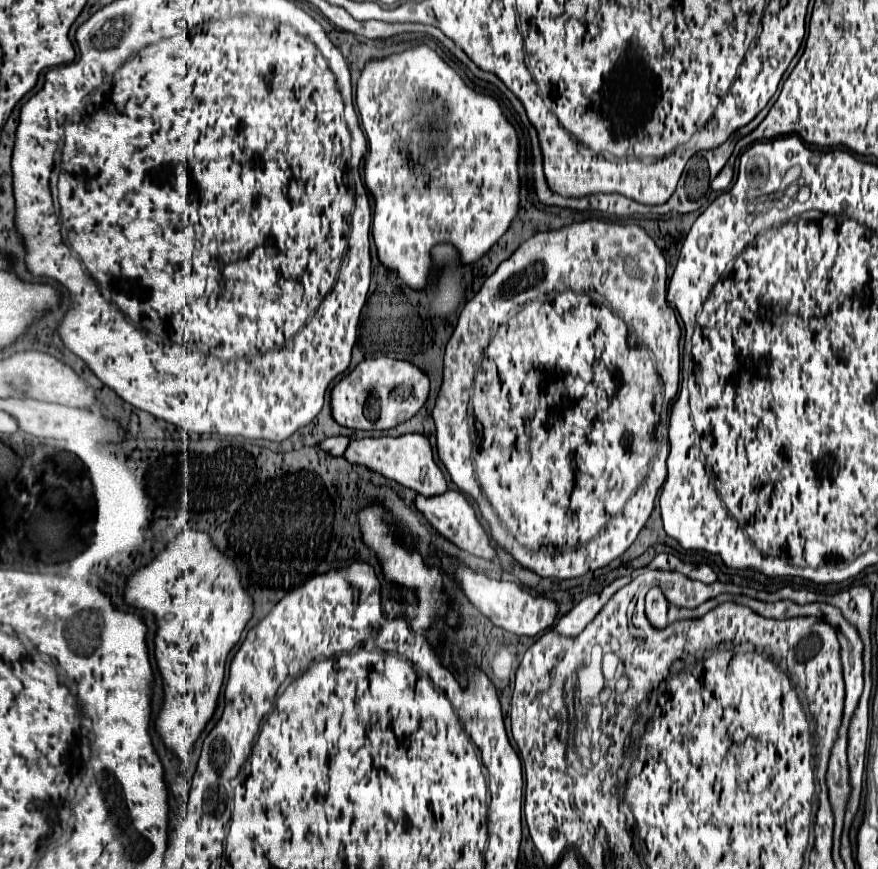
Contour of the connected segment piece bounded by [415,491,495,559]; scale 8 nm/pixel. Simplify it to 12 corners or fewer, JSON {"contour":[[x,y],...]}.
{"contour":[[461,491],[417,495],[419,513],[459,549],[495,559]]}

